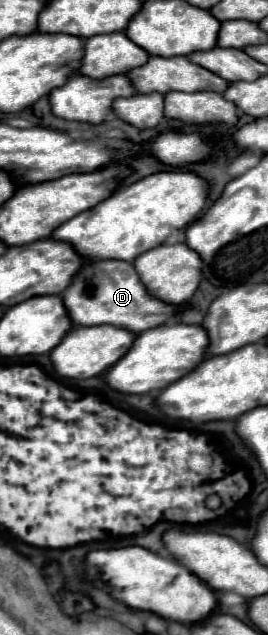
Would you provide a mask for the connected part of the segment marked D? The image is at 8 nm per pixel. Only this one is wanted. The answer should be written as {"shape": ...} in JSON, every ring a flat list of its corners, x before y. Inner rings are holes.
{"shape":[[89,261,75,275,73,283,63,291,63,303,75,325,117,325,133,333,143,333,147,329,159,327,169,321,179,307,165,303,147,293,135,267,127,261]]}

